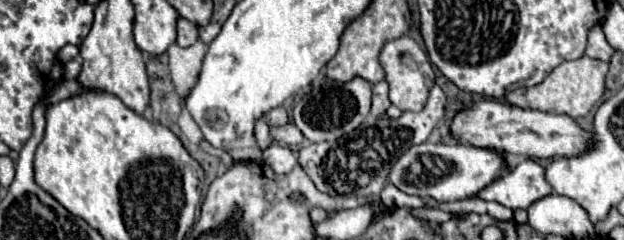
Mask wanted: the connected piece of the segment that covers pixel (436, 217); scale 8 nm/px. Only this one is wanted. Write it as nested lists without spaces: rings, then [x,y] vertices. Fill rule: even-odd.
[[[414,208],[414,214],[418,214],[418,218],[422,218],[424,222],[430,224],[442,224],[446,220],[450,220],[450,216],[464,216],[464,214],[448,214],[436,208]]]

